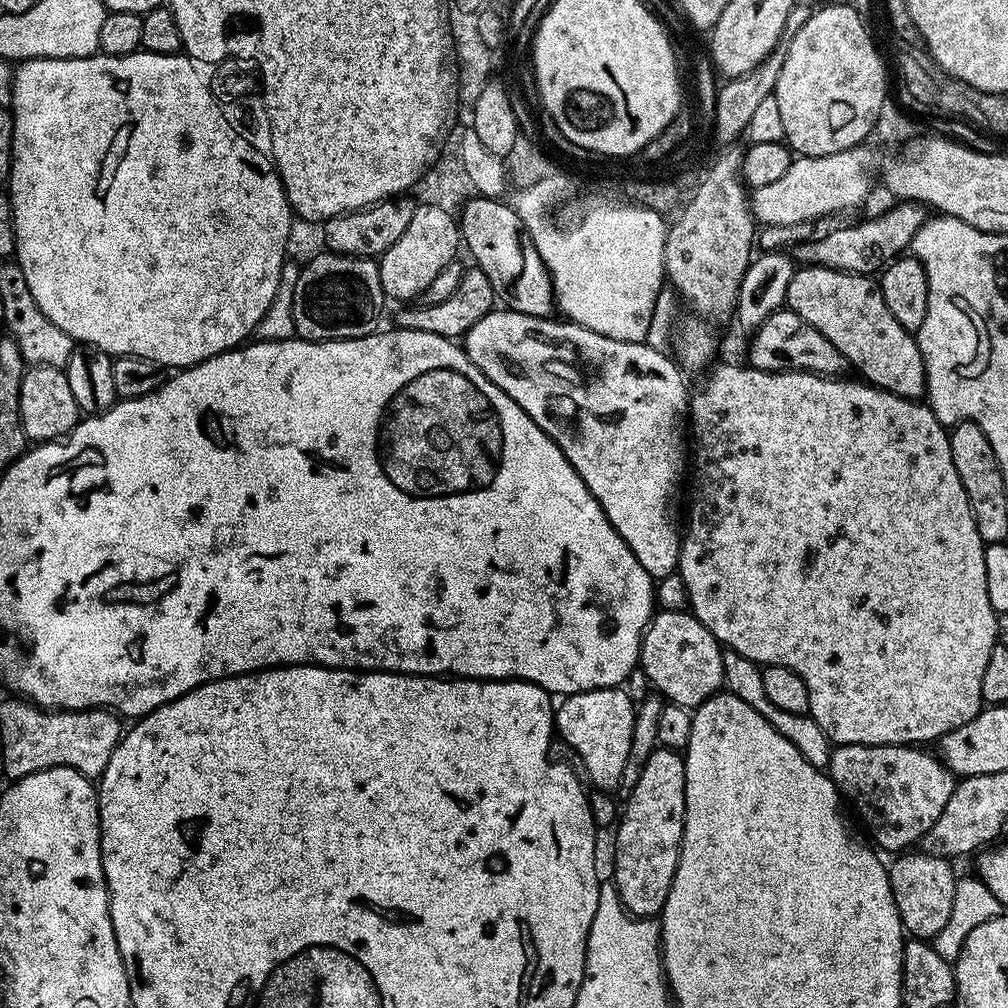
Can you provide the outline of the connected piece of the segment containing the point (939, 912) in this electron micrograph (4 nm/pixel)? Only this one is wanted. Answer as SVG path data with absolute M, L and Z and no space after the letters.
M919 850L905 851L893 860L896 861L888 868L890 890L894 894L904 931L909 937L931 941L950 918L950 906L954 906L957 873L952 873L952 868L948 865L951 863L945 857L931 856Z

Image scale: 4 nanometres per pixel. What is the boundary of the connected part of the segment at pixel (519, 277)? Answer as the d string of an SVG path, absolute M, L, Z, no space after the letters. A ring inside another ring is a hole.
M476 194L463 204L458 212L460 237L473 254L475 267L490 278L490 286L494 286L497 301L505 309L530 314L531 316L551 317L554 312L554 293L552 291L552 276L548 267L542 262L530 234L524 229L522 218L516 213L511 203L503 204L503 199Z

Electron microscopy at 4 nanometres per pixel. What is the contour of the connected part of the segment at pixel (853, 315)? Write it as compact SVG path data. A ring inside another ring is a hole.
M800 266L790 278L786 304L802 319L810 322L810 326L814 326L814 330L818 330L822 338L830 341L834 345L834 350L838 350L838 354L842 354L851 367L853 364L867 383L875 384L876 387L898 394L907 400L920 400L925 395L927 374L924 369L923 355L919 352L917 337L907 332L898 322L898 318L890 314L886 306L886 298L882 298L880 285L875 279L829 268Z

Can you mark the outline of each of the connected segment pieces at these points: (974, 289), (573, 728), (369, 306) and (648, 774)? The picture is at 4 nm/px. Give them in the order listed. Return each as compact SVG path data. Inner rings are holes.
M953 216L933 217L925 219L910 245L911 255L927 270L927 300L956 304L956 296L988 296L988 232Z
M623 687L595 688L589 692L573 692L559 701L554 712L554 728L580 755L588 776L597 789L616 790L620 787L626 754L630 754L630 738L634 734L636 708L634 700L624 693Z
M324 250L309 264L300 269L300 277L293 296L293 324L295 335L302 340L319 342L322 340L357 340L370 336L381 327L380 315L384 312L386 297L380 265L375 259L363 256L340 256L337 252Z
M657 747L646 758L638 786L623 801L616 832L614 883L624 909L633 916L659 917L666 906L680 857L686 814L684 757L671 748Z

